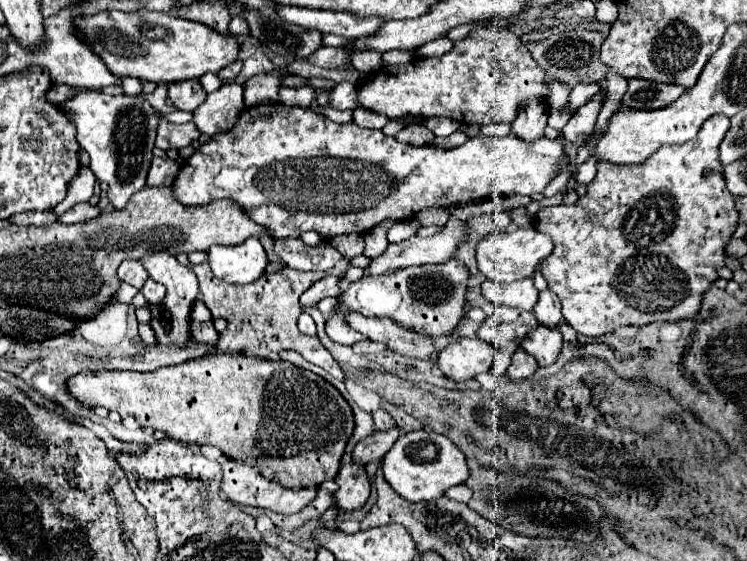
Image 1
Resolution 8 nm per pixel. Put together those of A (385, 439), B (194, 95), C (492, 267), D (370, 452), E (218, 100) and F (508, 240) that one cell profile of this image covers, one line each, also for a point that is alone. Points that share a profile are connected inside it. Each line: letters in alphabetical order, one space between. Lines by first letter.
A D
B
C F
E

